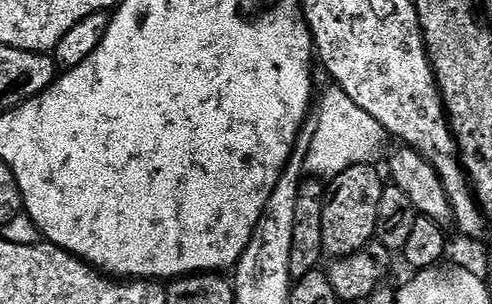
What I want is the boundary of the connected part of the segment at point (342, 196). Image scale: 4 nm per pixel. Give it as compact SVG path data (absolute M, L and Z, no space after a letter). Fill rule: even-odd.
M371 163L353 165L326 184L321 213L321 241L328 256L343 259L375 239L377 204L381 202L384 186L385 179L379 176L378 169Z

